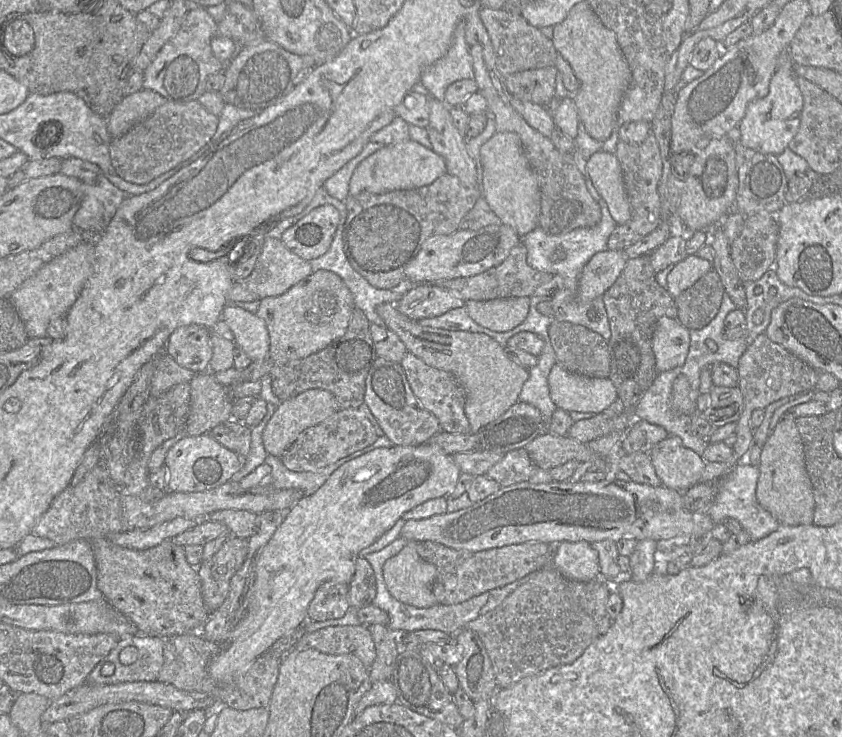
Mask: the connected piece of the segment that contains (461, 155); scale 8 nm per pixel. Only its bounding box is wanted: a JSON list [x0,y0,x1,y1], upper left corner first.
[426,96,477,187]

